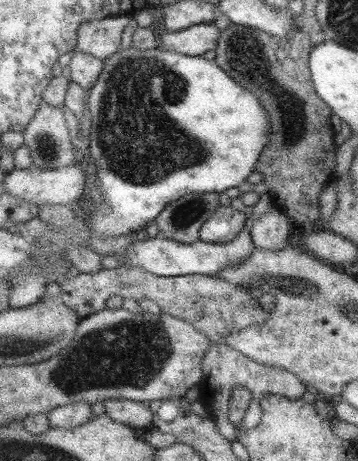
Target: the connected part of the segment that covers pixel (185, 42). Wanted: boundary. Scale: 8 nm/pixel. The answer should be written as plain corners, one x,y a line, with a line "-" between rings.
195,24
186,29
166,32
156,39
156,48
164,51
175,51
182,55
202,57
204,51
215,50
219,32
213,25

